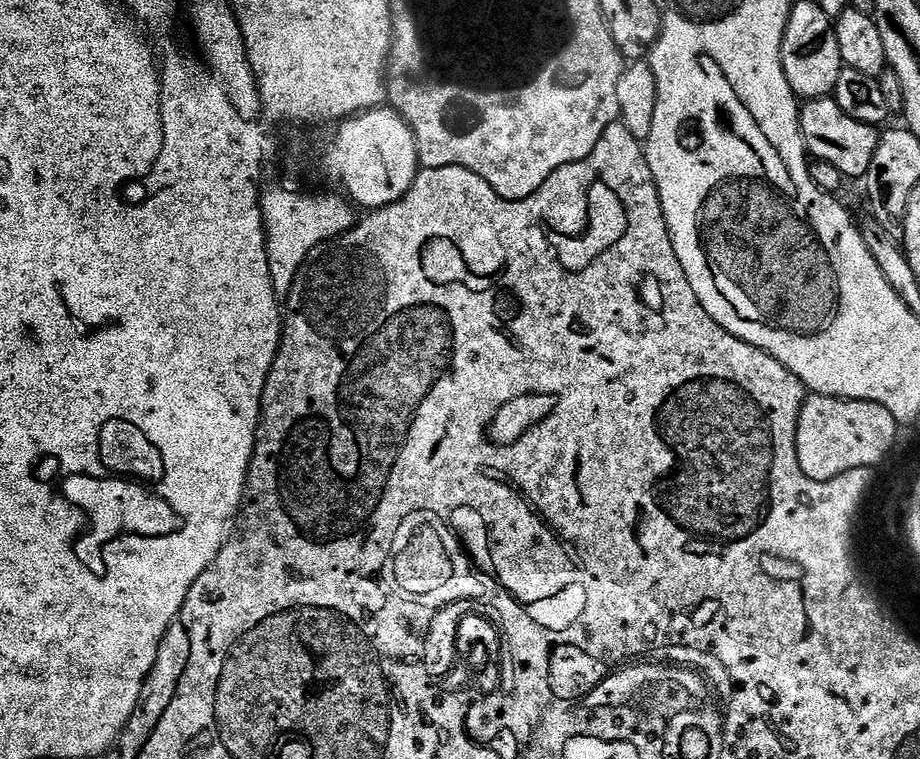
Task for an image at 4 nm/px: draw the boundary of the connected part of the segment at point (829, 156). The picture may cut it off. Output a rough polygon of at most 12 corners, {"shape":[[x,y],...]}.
{"shape":[[835,98],[800,109],[804,144],[846,178],[867,177],[881,138]]}

